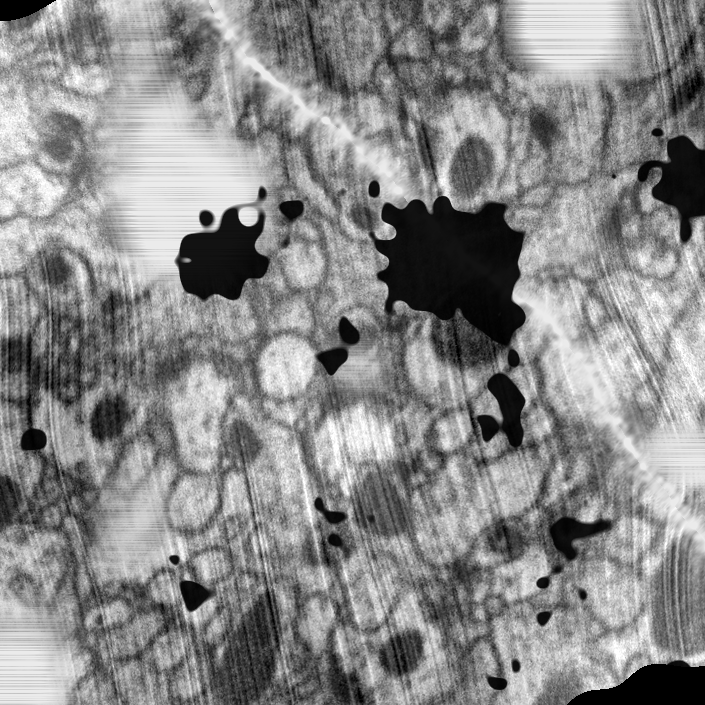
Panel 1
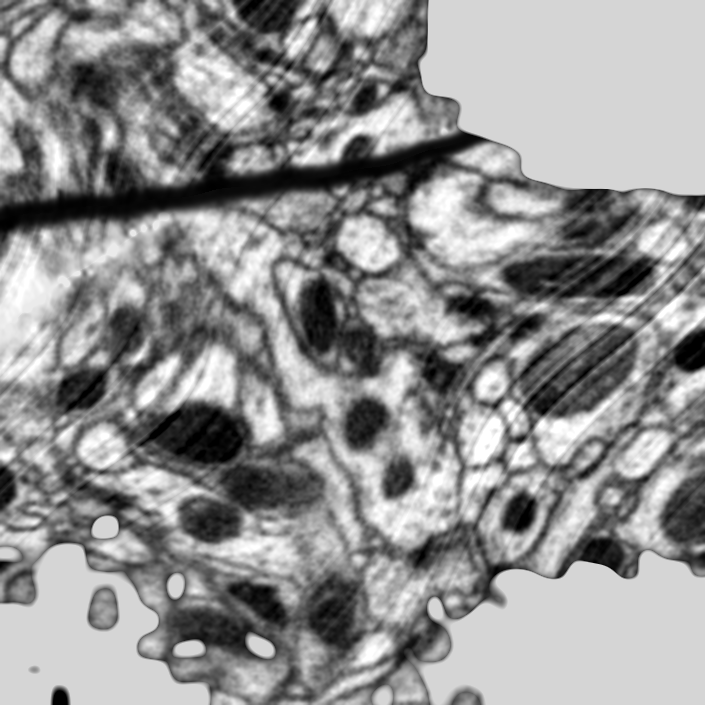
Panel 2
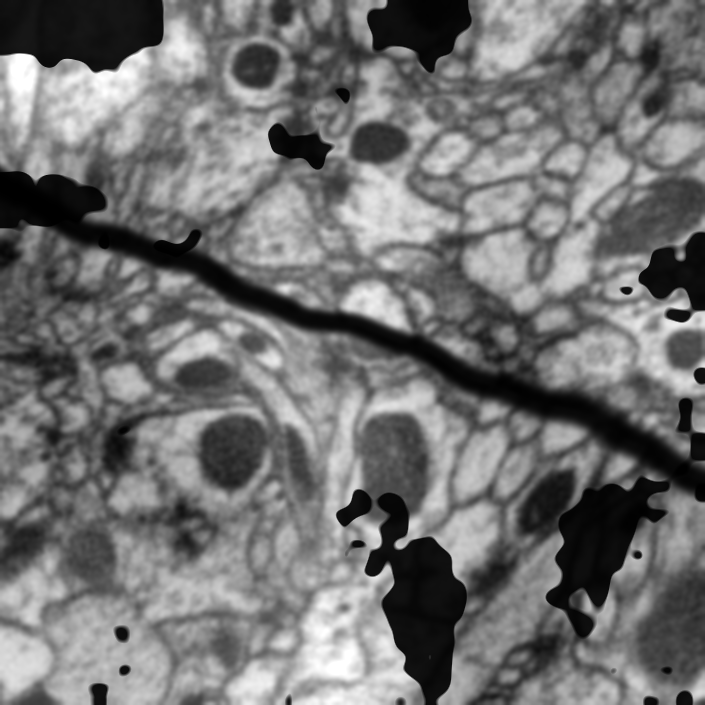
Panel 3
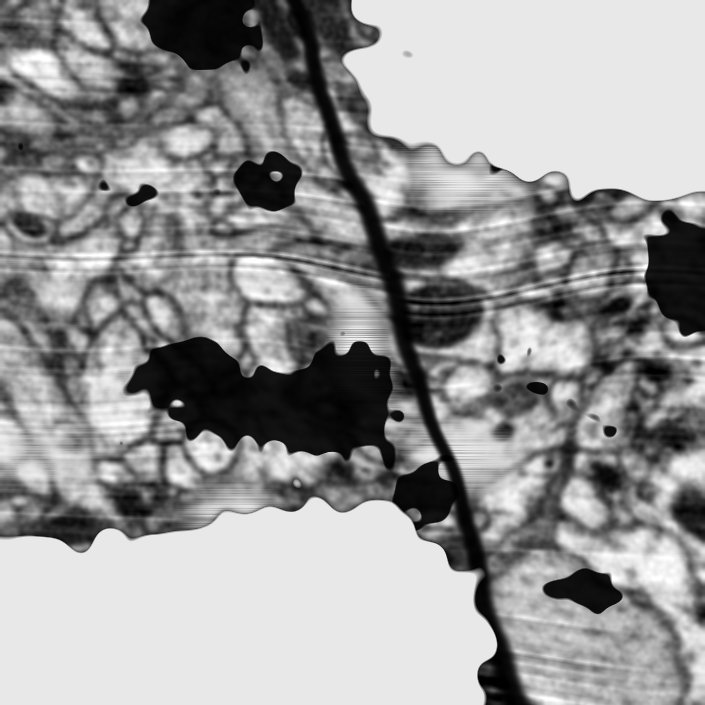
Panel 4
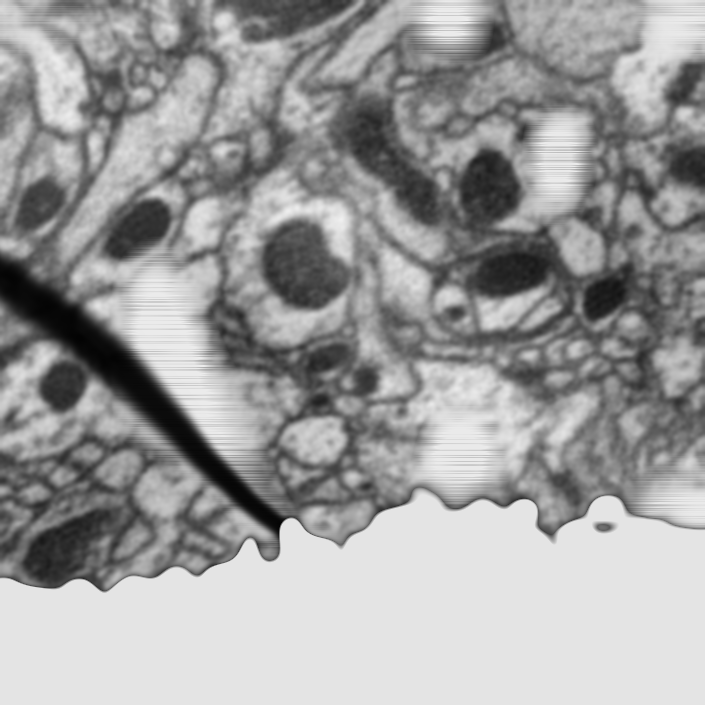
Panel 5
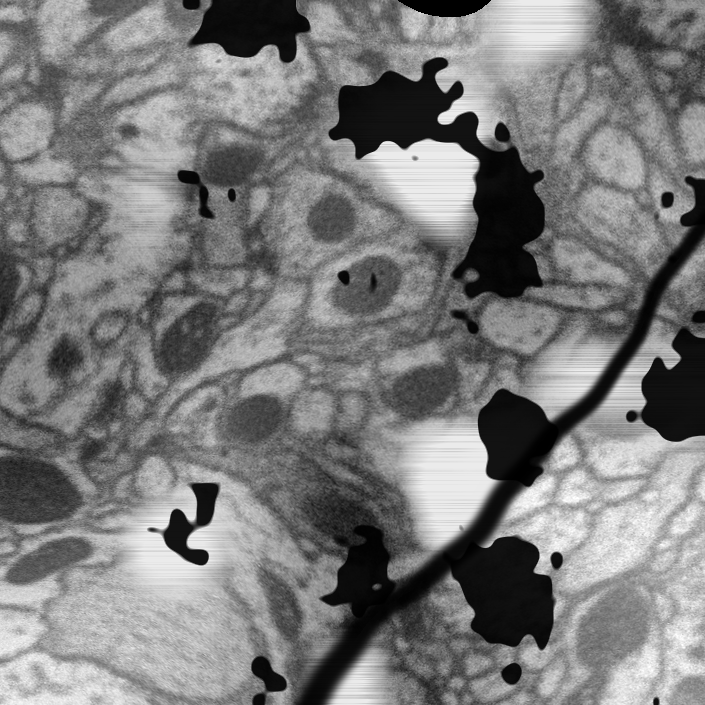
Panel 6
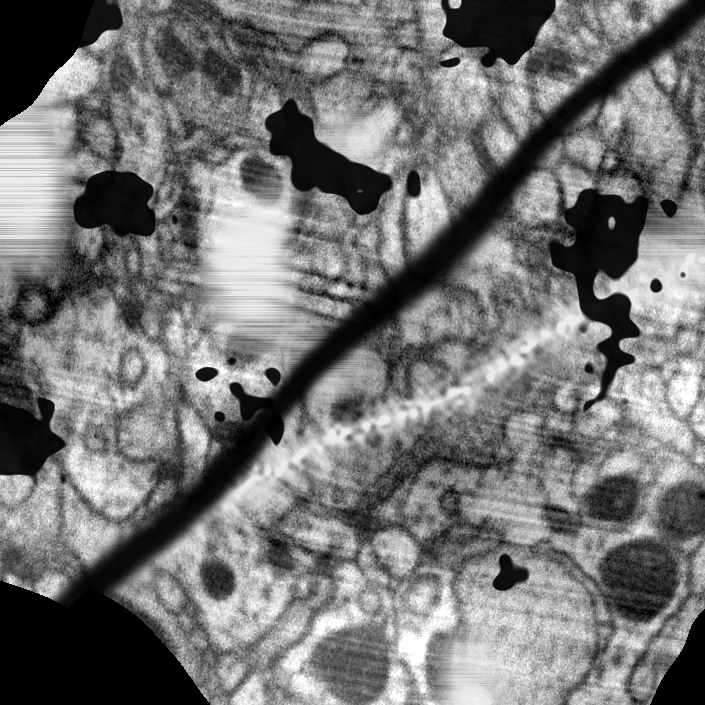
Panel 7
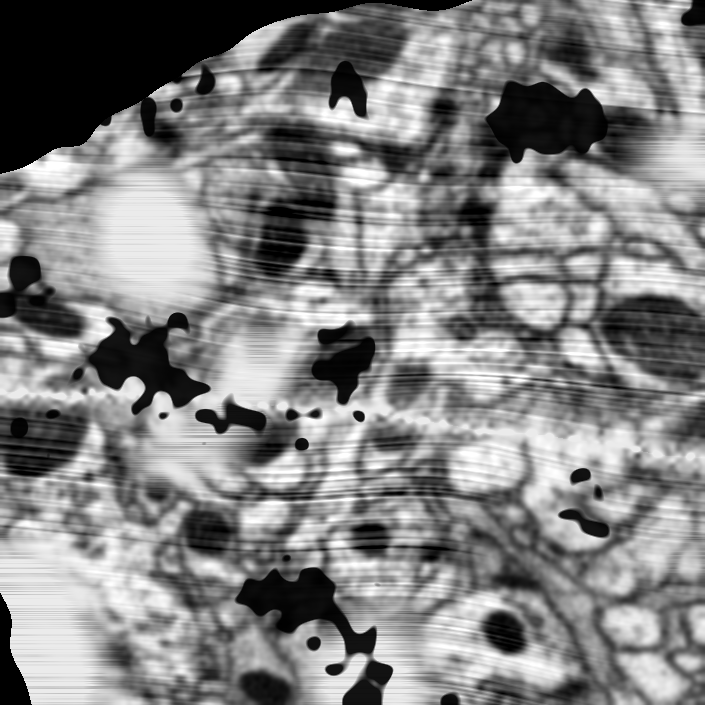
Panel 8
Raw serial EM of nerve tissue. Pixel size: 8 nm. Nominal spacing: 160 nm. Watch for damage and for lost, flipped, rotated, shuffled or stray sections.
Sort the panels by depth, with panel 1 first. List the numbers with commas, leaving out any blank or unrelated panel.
1, 3, 5, 2, 8, 6, 7, 4

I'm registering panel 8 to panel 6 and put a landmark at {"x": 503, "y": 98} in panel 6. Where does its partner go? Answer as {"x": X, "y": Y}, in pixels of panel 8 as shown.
{"x": 541, "y": 686}

